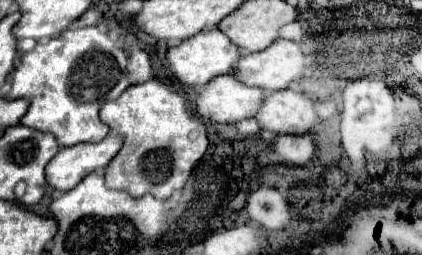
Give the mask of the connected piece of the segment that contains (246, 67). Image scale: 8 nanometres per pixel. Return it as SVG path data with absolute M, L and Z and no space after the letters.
M278 39L262 53L250 53L238 61L236 79L244 85L268 91L286 89L294 79L302 77L302 49L294 41Z

